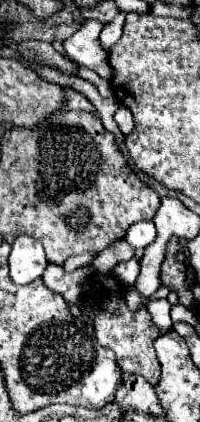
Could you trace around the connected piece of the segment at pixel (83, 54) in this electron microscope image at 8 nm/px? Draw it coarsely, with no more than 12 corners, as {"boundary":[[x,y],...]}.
{"boundary":[[86,21],[63,46],[72,61],[112,81],[98,41],[100,21]]}

